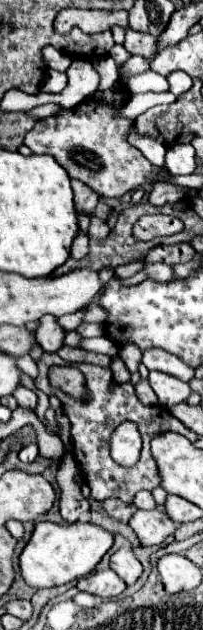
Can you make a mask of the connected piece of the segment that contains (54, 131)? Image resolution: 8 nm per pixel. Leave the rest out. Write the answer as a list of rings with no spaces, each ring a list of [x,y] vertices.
[[[132,55],[124,65],[124,73],[120,75],[120,81],[100,93],[96,91],[88,99],[84,99],[80,105],[62,111],[58,117],[48,117],[38,121],[24,139],[24,145],[32,149],[36,155],[52,155],[72,179],[78,179],[92,187],[98,195],[104,197],[122,197],[130,189],[136,189],[144,183],[148,183],[148,173],[160,173],[160,167],[154,167],[138,149],[134,149],[126,141],[126,129],[130,129],[134,123],[128,119],[118,117],[118,111],[124,107],[128,93],[122,85],[122,79],[128,75],[138,75],[142,71],[150,69],[150,61],[138,55]]]

